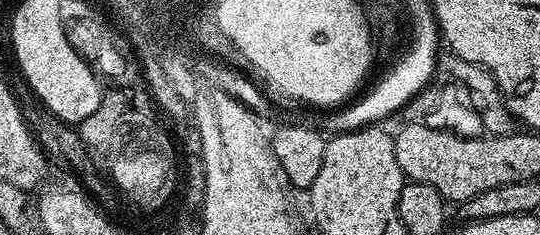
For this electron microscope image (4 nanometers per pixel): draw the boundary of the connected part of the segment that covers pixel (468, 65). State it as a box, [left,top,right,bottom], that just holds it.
[382,52,514,136]

